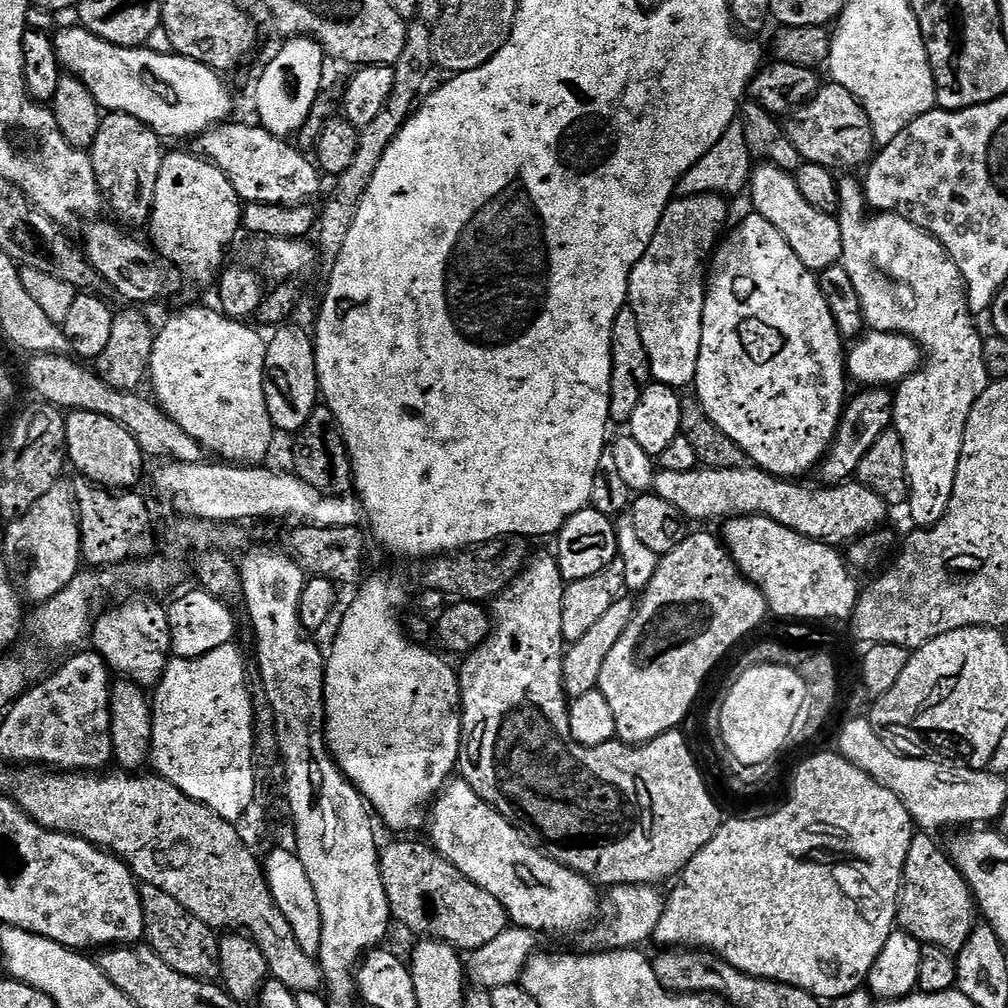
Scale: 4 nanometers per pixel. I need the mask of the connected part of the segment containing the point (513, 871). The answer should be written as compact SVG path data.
M463 778L453 779L440 789L430 805L427 828L427 839L431 847L441 856L445 856L459 872L466 874L470 882L494 894L494 898L498 898L498 902L502 902L508 912L509 921L517 928L526 928L533 934L557 932L560 936L568 936L571 932L586 931L595 922L596 915L602 912L602 904L600 908L600 900L596 897L597 885L582 874L544 855L535 844L526 839L524 833L511 820L495 812L485 800L478 798L478 794L474 794L472 787Z

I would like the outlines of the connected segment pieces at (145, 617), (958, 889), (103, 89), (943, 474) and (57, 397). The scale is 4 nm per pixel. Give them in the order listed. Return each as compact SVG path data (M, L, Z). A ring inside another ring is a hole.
M148 598L132 599L136 600L114 609L113 612L106 613L105 616L97 615L95 617L90 633L90 644L117 677L134 682L145 690L152 690L159 684L172 652L172 639L168 629L168 610L163 603L161 605L151 604L148 601L151 599Z
M916 834L913 835L910 842L910 854L906 856L904 883L898 901L898 924L903 931L909 932L914 938L918 938L921 944L938 946L942 950L957 954L966 946L972 929L978 923L976 897L972 894L972 887L964 881L964 875L952 863L951 855L945 849L943 852L928 836L931 835Z
M83 26L75 27L55 34L57 58L69 73L88 85L101 109L132 115L161 138L195 138L231 117L232 96L213 68L185 56L154 53L147 46L114 46Z
M859 179L840 180L838 219L842 230L842 263L846 274L850 274L854 281L854 290L858 290L865 325L878 332L897 332L909 336L920 345L920 351L926 357L921 373L897 385L893 395L892 418L893 429L902 438L903 450L906 451L909 485L906 506L910 508L910 518L915 523L913 525L927 530L940 522L949 508L954 478L957 477L958 462L961 460L966 422L969 421L974 402L988 389L990 383L985 362L985 337L980 336L979 330L972 325L974 313L968 305L968 287L964 284L958 266L929 232L894 212L869 214L866 211L864 186ZM923 308L956 308L956 313L952 320L948 316L892 316L892 312L920 312Z
M64 354L51 356L33 355L28 364L28 380L32 388L37 392L39 399L45 404L51 404L54 409L67 410L68 412L93 412L94 414L106 414L106 418L114 418L138 442L145 457L165 456L163 459L178 464L202 464L205 463L206 453L197 440L190 438L174 418L170 418L160 407L155 399L140 396L139 391L123 392L114 390L105 380L100 379L95 371L88 372L83 363L75 359L67 360Z

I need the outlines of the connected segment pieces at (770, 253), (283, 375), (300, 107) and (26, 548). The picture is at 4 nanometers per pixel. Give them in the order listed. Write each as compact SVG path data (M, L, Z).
M749 214L736 229L731 229L727 238L721 239L711 261L710 271L706 277L706 295L704 297L704 313L702 314L702 346L698 354L698 370L694 381L694 395L700 401L706 414L733 442L744 452L745 457L755 467L763 468L772 476L781 478L800 478L803 472L817 467L828 454L828 447L836 436L846 407L844 396L844 380L846 381L846 344L834 322L834 314L830 314L830 306L826 306L826 298L822 298L822 290L817 273L802 266L802 258L790 250L790 242L766 222L766 218Z
M280 326L267 341L264 359L264 393L270 410L272 427L277 433L295 434L306 426L306 418L318 407L321 399L320 379L316 373L316 346L311 335L300 328Z
M304 34L285 39L283 43L276 57L265 66L256 84L256 112L260 115L259 123L266 131L288 138L291 132L292 135L299 133L312 115L312 107L321 99L326 53L315 39Z
M64 478L59 479L24 516L11 521L4 532L3 555L8 558L25 556L28 559L22 592L25 597L28 595L30 599L36 600L35 602L46 602L54 598L54 594L61 592L82 568L76 493L73 485L66 481Z

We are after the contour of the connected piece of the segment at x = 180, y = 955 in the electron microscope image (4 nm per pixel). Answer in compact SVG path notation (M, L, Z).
M149 884L140 888L144 940L166 966L186 977L215 981L220 974L220 943L215 929L206 926L201 919L194 918L170 894Z

